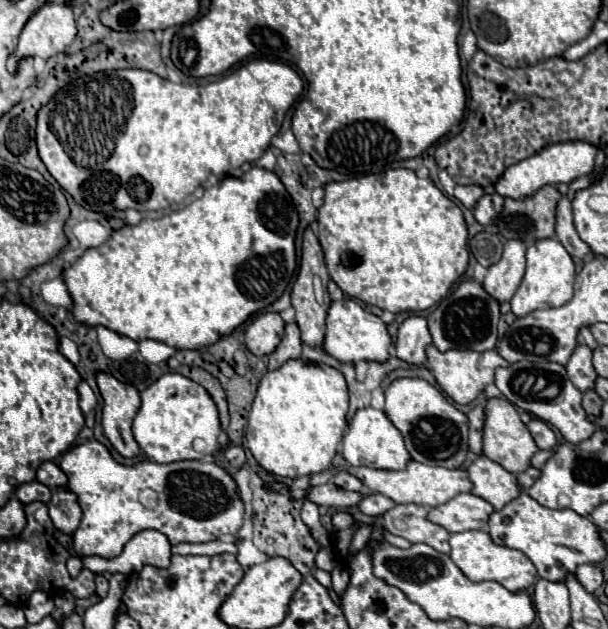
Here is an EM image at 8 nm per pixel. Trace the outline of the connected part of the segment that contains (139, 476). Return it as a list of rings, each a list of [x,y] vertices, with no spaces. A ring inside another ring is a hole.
[[[91,439],[71,447],[61,457],[59,467],[69,479],[67,489],[77,495],[77,503],[83,511],[81,523],[73,533],[73,549],[79,557],[99,555],[113,559],[121,553],[125,543],[143,529],[161,531],[169,537],[171,545],[183,541],[207,543],[221,535],[237,535],[245,521],[245,505],[235,479],[213,461],[175,461],[159,465],[145,459],[129,467],[117,463],[103,443]]]

